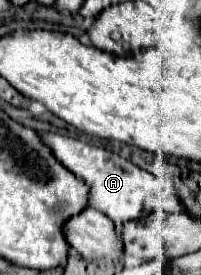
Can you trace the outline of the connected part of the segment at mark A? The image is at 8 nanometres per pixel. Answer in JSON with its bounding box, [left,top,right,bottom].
[39,132,183,224]

